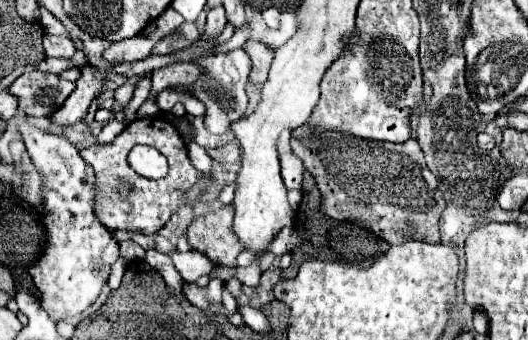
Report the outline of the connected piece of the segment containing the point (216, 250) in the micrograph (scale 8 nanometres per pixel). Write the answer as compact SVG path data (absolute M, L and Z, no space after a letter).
M223 206L217 212L205 214L203 222L197 218L189 224L187 240L191 248L207 254L215 266L233 268L235 258L243 250L243 244L239 244L233 232L233 212L233 206Z

